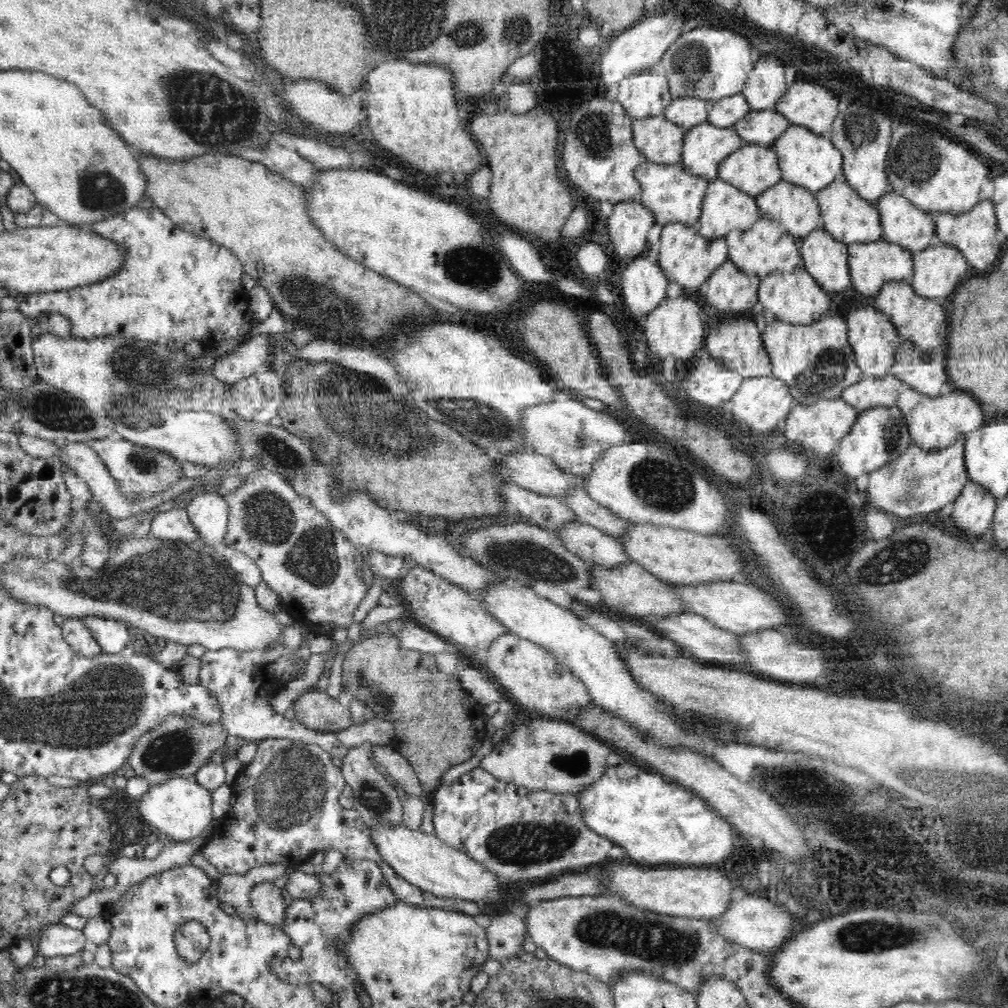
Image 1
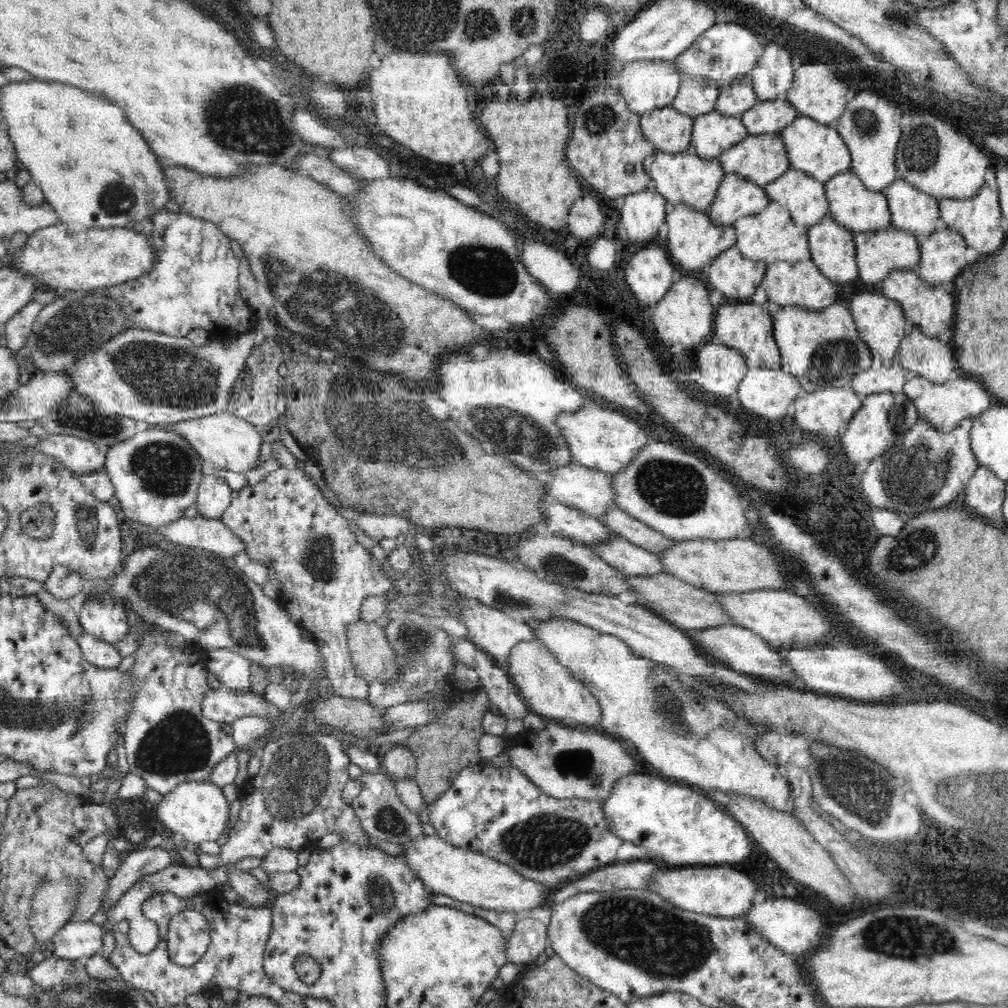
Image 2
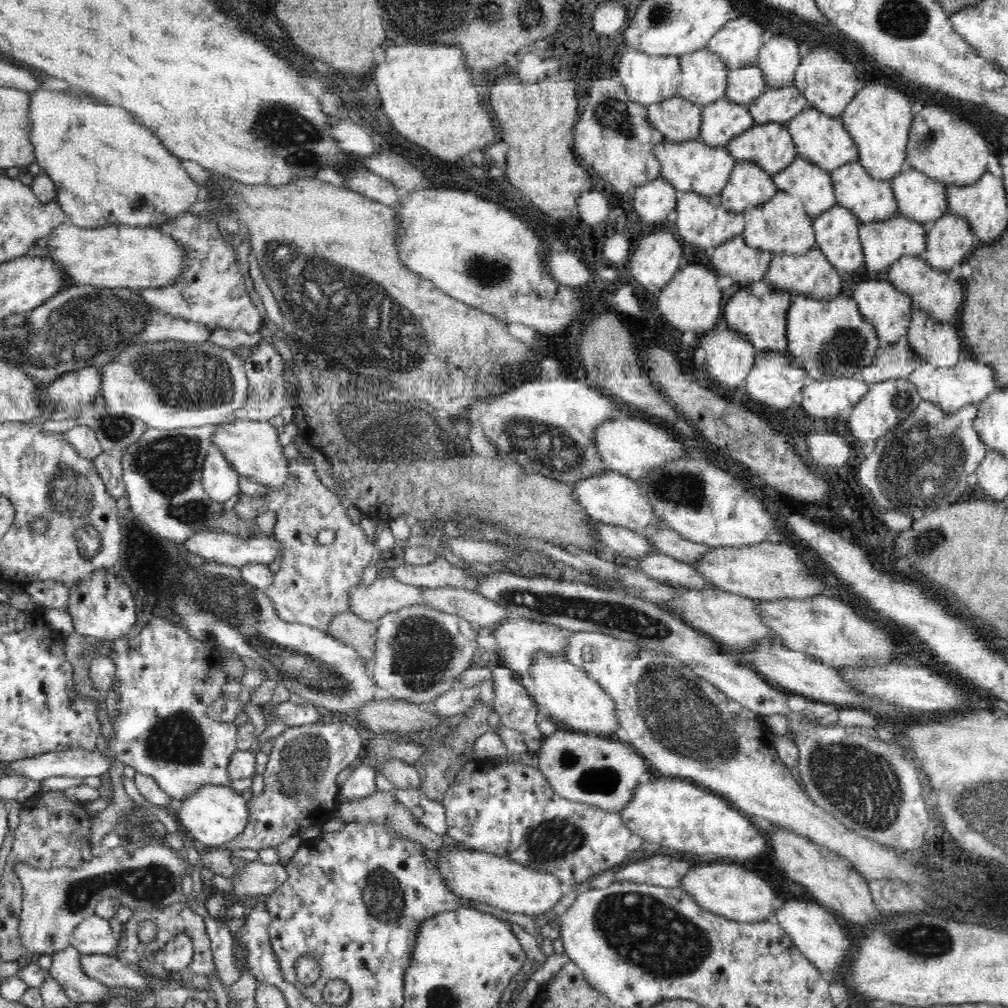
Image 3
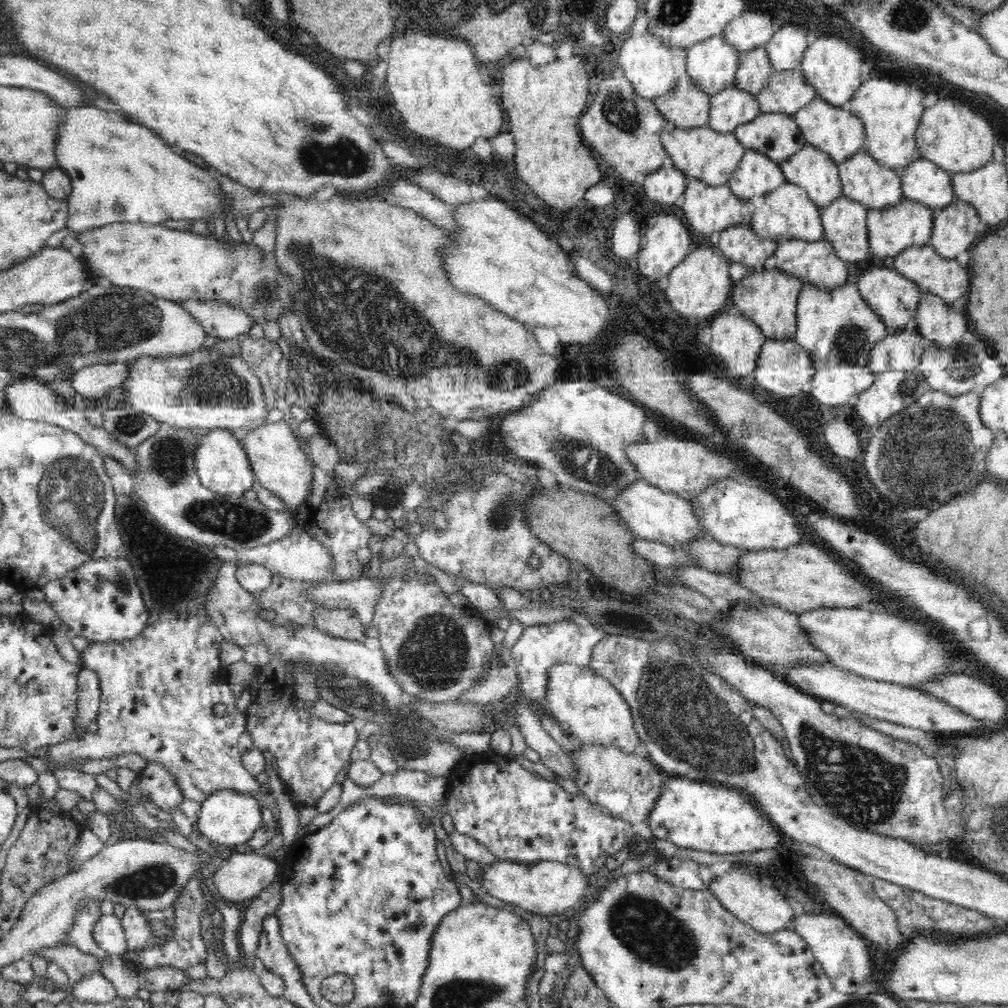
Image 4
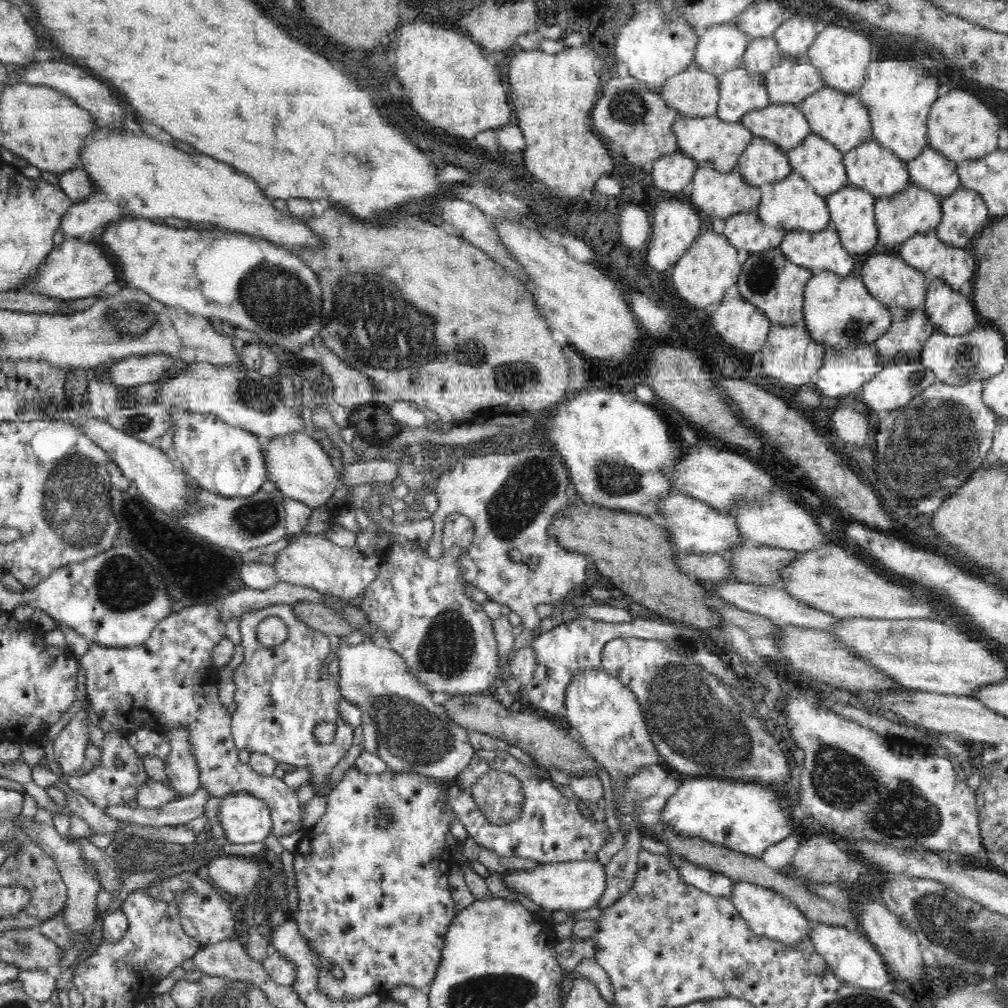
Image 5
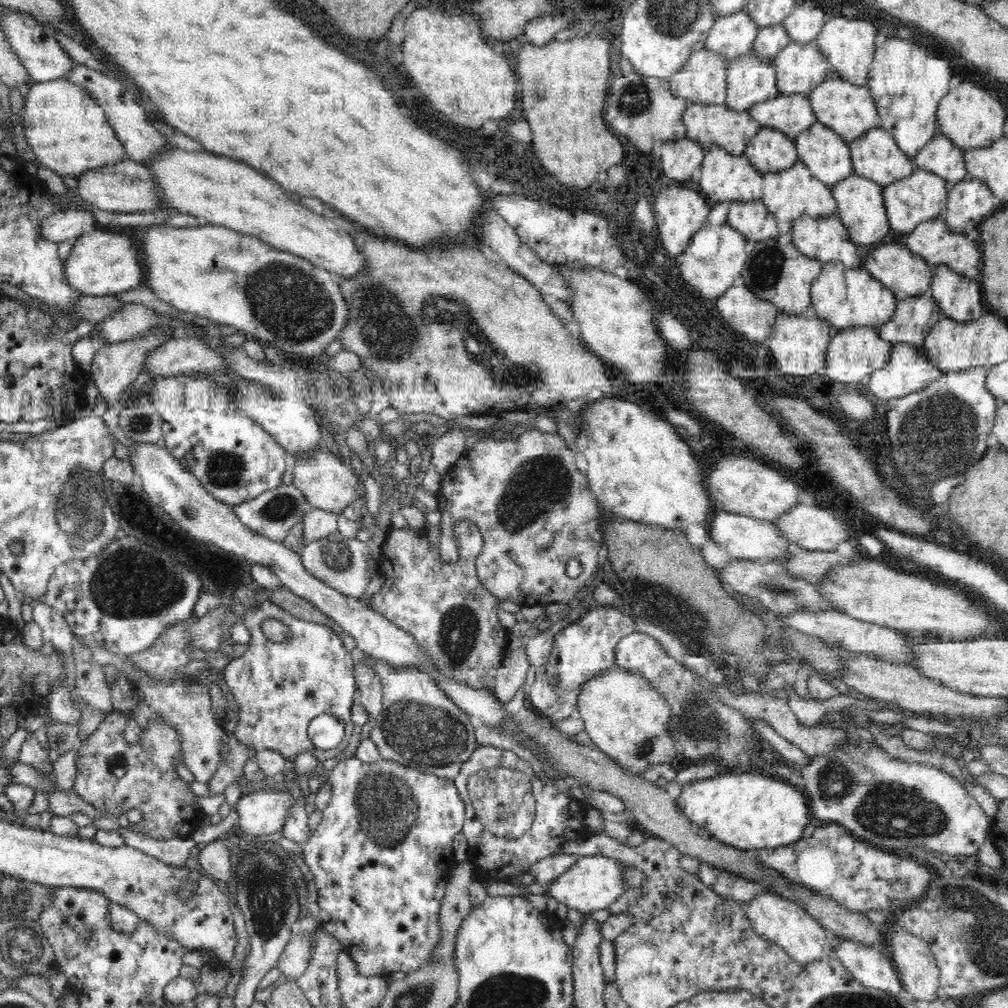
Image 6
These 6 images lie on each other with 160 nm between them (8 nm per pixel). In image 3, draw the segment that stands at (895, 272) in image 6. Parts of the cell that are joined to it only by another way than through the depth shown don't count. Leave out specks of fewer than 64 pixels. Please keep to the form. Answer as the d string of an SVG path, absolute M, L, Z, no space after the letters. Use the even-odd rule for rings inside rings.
M874 278L873 280L858 282L851 293L854 300L858 302L860 313L864 315L864 319L876 327L879 338L884 338L888 344L906 338L914 309L912 297L907 292L896 287L890 279L878 280L878 278Z

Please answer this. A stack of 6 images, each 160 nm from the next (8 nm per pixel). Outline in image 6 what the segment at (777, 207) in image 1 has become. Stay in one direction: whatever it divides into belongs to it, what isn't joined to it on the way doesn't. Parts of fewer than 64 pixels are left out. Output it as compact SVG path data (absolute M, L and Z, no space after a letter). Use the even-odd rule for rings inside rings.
M822 122L812 124L795 138L798 160L803 161L812 175L834 186L853 174L849 142Z

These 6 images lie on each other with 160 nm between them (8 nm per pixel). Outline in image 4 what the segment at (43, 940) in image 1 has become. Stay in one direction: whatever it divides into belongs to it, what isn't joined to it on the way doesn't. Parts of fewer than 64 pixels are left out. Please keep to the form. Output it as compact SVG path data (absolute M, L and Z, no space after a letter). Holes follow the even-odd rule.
M113 912L103 914L96 922L94 937L112 958L123 957L127 952L127 935L124 932L123 919L118 918Z

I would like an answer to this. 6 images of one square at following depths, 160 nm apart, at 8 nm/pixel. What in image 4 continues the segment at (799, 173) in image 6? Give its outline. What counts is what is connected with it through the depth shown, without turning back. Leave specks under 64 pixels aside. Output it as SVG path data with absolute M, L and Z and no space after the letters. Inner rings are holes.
M787 182L763 195L753 196L751 201L756 210L750 223L752 229L761 237L776 240L778 244L788 239L807 241L824 239L821 209L812 202L804 187Z

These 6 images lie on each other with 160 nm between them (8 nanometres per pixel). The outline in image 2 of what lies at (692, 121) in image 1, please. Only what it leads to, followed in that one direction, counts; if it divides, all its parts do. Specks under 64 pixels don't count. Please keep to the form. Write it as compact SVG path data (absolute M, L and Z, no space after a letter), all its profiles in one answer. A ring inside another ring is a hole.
M682 73L679 92L672 106L679 112L696 118L716 109L721 92L718 83L708 77Z

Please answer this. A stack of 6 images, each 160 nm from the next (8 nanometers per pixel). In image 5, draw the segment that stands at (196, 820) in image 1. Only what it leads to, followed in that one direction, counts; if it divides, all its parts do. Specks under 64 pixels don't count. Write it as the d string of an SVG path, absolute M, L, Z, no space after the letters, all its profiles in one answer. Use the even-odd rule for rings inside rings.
M236 793L221 798L217 811L217 821L220 822L229 843L246 844L252 842L262 842L268 838L272 830L272 811L266 801L260 797Z

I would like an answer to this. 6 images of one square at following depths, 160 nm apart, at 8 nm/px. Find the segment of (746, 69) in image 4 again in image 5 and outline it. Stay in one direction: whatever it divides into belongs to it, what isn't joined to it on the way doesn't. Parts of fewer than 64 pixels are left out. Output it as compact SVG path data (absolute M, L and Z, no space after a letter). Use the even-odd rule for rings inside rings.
M774 34L754 37L748 43L742 66L765 76L765 73L780 62L782 56L780 47L778 47L778 39L774 37Z

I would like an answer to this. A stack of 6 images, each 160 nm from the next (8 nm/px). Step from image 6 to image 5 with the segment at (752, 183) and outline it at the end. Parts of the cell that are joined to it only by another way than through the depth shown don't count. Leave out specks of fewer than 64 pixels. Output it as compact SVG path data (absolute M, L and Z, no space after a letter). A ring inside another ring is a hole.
M707 160L697 167L693 183L694 187L689 200L700 212L705 212L712 218L724 220L737 212L758 210L761 201L760 187L745 181L738 167L735 167L732 172L719 172L714 162Z

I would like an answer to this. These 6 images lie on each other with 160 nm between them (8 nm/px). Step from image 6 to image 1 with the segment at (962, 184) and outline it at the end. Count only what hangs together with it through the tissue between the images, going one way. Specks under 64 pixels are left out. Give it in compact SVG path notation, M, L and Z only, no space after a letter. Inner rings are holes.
M934 241L928 248L914 251L913 257L914 274L910 283L914 287L914 291L923 297L937 298L948 302L960 281L972 273L964 253L952 245L942 244L942 242Z

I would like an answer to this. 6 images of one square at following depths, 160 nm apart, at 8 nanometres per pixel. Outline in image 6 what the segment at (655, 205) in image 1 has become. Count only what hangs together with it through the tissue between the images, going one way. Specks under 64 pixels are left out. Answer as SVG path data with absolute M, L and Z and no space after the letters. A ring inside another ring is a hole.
M694 104L688 105L683 122L687 125L687 136L696 140L708 148L713 144L720 144L720 147L728 149L732 155L739 155L745 152L751 138L763 128L752 117L751 110L731 110L725 104Z

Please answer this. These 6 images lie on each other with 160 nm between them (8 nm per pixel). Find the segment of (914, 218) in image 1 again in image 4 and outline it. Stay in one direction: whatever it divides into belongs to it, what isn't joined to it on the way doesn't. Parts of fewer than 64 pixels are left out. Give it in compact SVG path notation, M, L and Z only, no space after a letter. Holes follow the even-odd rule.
M915 158L908 167L900 171L900 178L906 199L922 202L933 209L938 209L948 205L954 198L952 174L939 168L932 160Z

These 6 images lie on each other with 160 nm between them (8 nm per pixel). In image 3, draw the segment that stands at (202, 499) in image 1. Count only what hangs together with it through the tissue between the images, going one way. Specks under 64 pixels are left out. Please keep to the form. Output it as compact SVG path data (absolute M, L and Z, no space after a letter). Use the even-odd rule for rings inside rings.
M219 448L216 452L210 452L205 456L201 479L204 490L210 498L224 503L239 494L240 478L232 461L228 460Z

